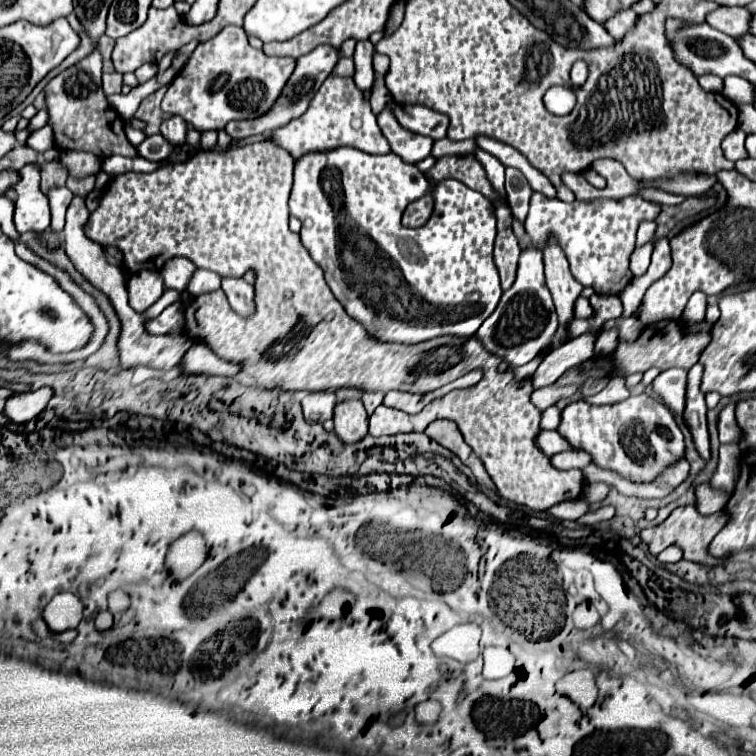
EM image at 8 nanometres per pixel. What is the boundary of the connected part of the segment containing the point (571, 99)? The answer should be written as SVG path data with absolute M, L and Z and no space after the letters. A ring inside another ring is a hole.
M550 87L544 95L544 105L554 115L568 115L576 105L576 95L566 87Z

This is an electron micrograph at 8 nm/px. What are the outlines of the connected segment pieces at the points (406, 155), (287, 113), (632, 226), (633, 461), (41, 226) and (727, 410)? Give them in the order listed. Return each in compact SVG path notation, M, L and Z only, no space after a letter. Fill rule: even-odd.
M386 107L382 111L382 115L378 115L378 125L380 125L384 137L388 139L390 149L398 157L402 157L402 161L418 163L430 155L434 141L430 137L406 131L402 125L398 125L398 121L394 121L390 107Z
M320 45L318 49L314 49L312 53L304 55L298 59L298 67L294 69L292 77L288 79L278 103L274 105L272 111L266 113L266 117L260 117L260 119L252 119L252 121L234 121L234 123L228 123L226 125L226 133L232 137L232 139L244 139L248 135L260 135L260 133L270 133L274 129L280 129L284 127L286 123L290 123L292 119L296 119L298 115L302 115L310 103L310 99L316 95L318 87L324 83L324 79L334 71L336 63L340 61L340 49L332 47L332 45Z
M534 193L524 227L530 235L530 245L538 249L546 247L550 235L556 235L566 251L572 275L582 285L588 285L602 295L620 295L634 277L628 263L630 253L634 251L636 229L640 221L654 221L658 213L660 205L648 203L642 197L626 197L622 201L596 199L590 203L564 203L560 199L550 199L542 193Z
M648 395L628 397L626 401L614 405L574 401L562 411L558 433L576 449L588 451L600 467L610 467L612 471L618 471L638 483L652 481L664 467L684 455L684 435L676 425L672 411Z
M36 167L20 169L16 191L14 223L18 233L40 233L50 227L51 213L47 196L40 191L40 173Z
M727 404L719 415L718 422L719 441L721 444L738 441L742 430L735 419L735 404Z

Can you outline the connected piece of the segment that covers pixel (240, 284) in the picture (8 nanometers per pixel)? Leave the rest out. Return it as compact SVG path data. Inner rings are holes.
M222 277L222 291L240 315L250 315L250 311L254 311L254 287L242 277Z

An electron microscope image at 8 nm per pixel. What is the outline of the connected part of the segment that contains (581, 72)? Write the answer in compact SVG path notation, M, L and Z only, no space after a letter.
M576 61L570 75L572 75L572 83L574 85L584 85L584 81L588 77L588 65L584 61Z

